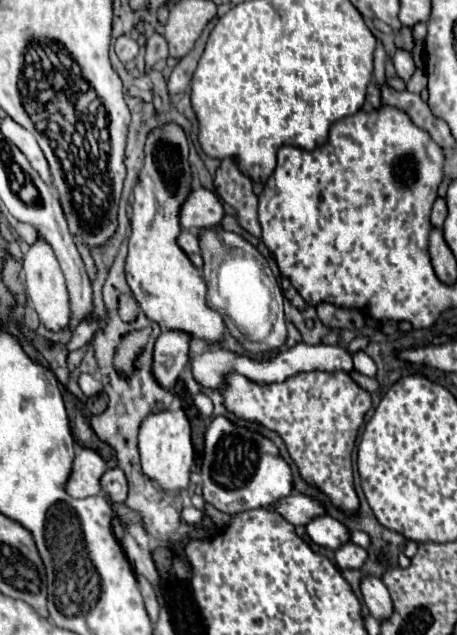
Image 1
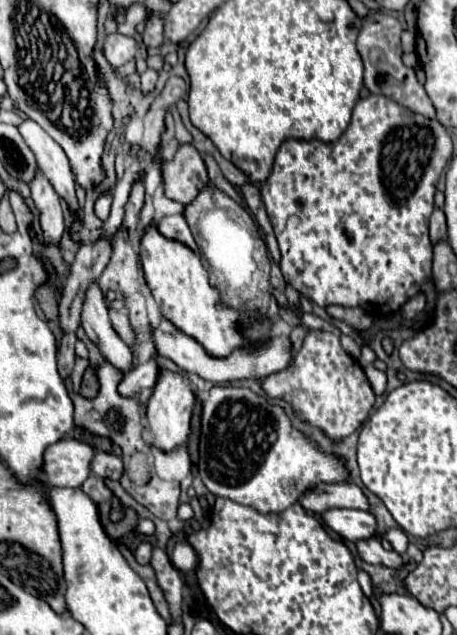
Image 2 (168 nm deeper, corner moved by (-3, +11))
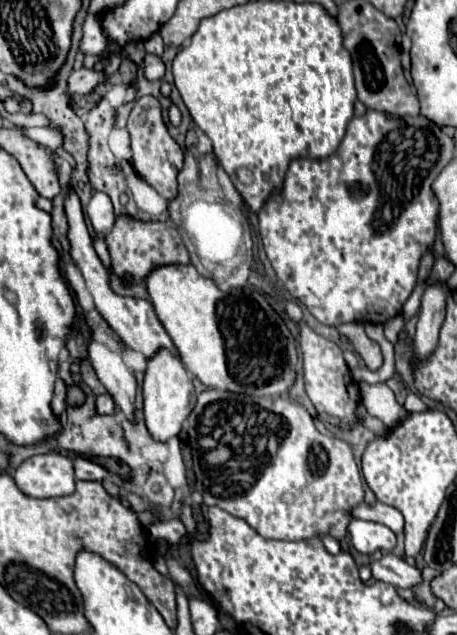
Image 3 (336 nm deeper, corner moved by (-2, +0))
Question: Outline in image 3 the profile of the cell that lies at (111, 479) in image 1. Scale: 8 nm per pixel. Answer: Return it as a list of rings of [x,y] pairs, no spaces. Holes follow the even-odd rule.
[[[78,456],[74,460],[74,470],[76,470],[76,478],[78,480],[96,480],[96,482],[102,482],[106,476],[108,476],[108,470],[88,458],[82,458]]]

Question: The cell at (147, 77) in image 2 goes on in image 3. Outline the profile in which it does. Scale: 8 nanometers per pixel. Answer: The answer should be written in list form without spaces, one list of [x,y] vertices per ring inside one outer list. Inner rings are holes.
[[[142,96],[136,100],[136,106],[128,118],[128,130],[132,138],[132,156],[134,156],[134,172],[148,182],[160,196],[166,200],[174,200],[178,194],[178,172],[184,168],[184,150],[178,142],[168,134],[166,124],[162,120],[162,108],[158,98]]]

